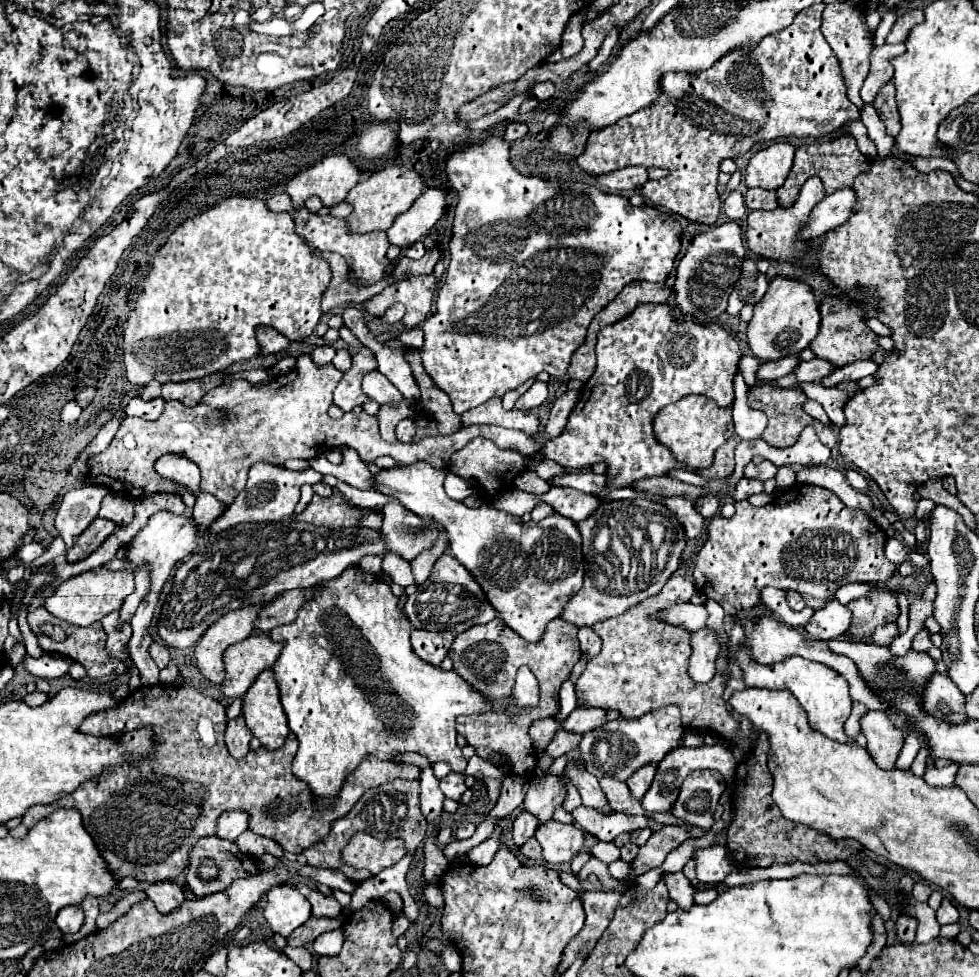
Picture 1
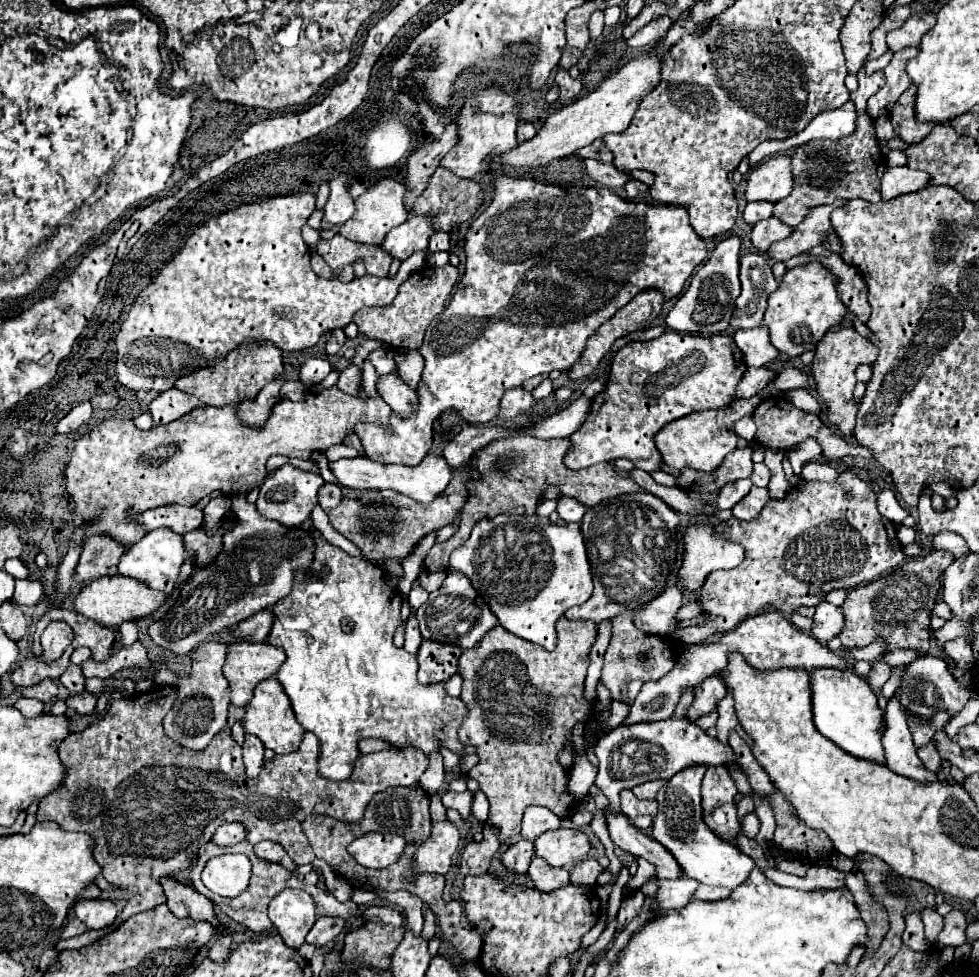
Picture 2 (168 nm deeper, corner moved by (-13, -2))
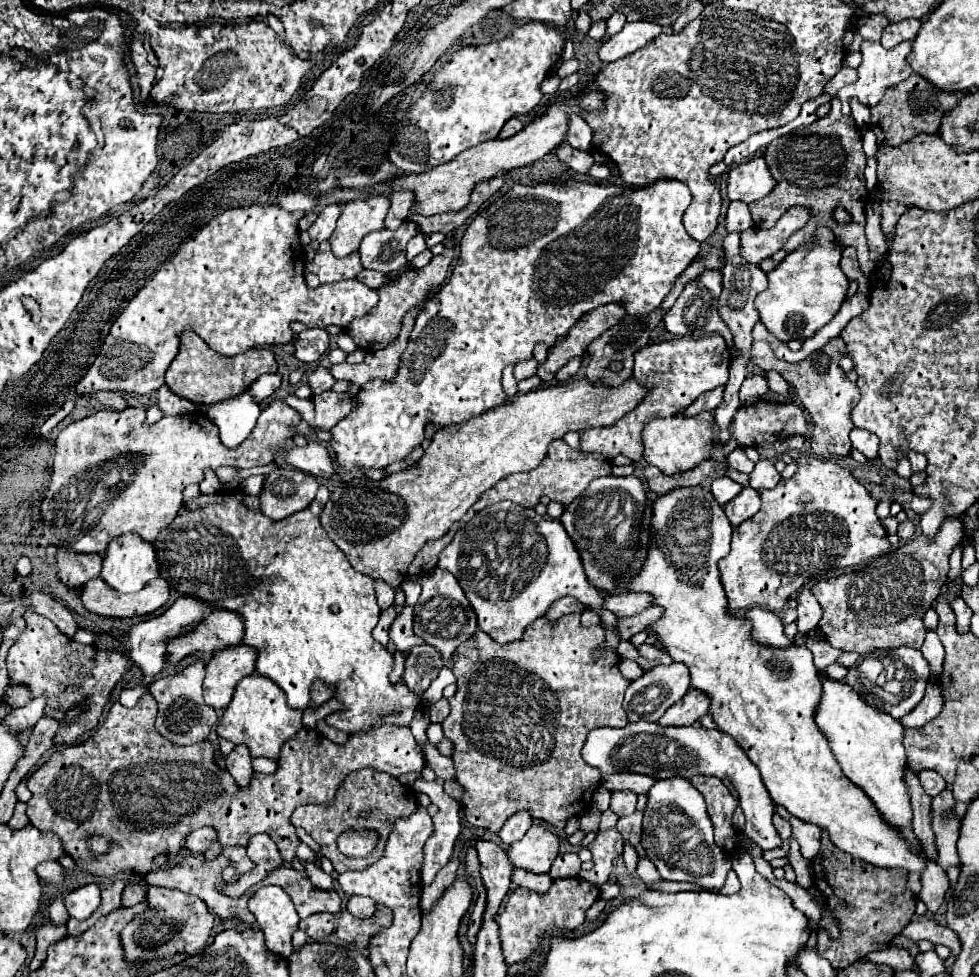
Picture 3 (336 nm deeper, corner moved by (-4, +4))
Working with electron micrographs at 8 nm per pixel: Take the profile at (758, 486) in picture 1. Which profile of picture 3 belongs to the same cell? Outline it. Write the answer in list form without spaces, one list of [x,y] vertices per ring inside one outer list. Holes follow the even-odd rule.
[[[745,486],[729,504],[723,506],[723,512],[727,514],[727,518],[733,526],[739,526],[743,520],[757,514],[759,506],[761,506],[759,492],[751,486]]]

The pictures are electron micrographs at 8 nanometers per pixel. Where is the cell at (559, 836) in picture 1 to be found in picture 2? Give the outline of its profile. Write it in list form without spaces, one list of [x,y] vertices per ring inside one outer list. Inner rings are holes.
[[[558,828],[540,834],[534,840],[534,854],[552,868],[572,866],[586,858],[590,850],[588,836],[574,828]]]

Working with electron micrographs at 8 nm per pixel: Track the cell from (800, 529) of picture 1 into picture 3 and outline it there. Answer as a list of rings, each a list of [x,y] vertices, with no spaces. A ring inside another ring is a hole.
[[[801,454],[797,472],[789,480],[779,480],[773,490],[759,494],[761,510],[733,528],[731,552],[719,560],[729,612],[753,606],[781,612],[783,604],[801,588],[811,588],[819,578],[861,566],[891,548],[875,514],[877,500],[839,464]]]

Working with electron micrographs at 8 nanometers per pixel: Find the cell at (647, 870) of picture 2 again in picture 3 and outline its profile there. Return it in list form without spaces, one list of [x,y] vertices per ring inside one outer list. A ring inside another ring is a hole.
[[[635,811],[631,816],[620,817],[616,825],[623,839],[629,841],[634,847],[641,840],[643,813],[644,811]]]

